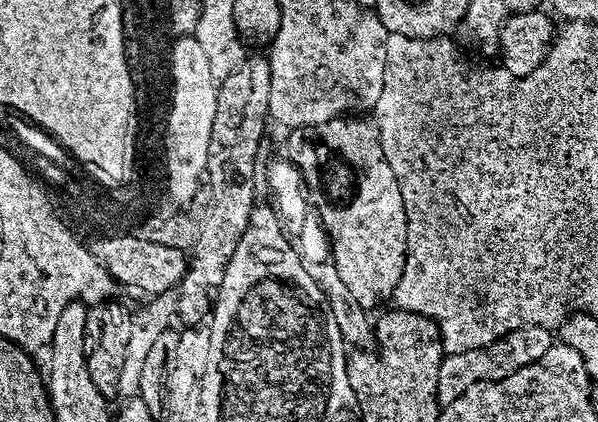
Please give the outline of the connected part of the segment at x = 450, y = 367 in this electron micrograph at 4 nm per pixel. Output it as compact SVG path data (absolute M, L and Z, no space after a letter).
M523 325L480 349L446 354L437 371L435 398L439 401L440 406L445 406L453 403L455 397L461 396L464 391L477 383L505 379L505 375L509 375L529 363L539 361L541 355L545 355L545 351L549 351L551 344L553 344L552 330L540 325Z

